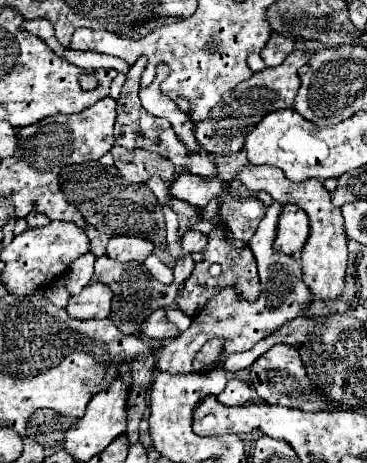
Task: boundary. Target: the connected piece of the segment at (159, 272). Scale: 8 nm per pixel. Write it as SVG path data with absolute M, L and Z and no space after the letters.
M149 255L143 263L145 263L145 267L149 269L149 273L151 273L157 281L161 281L161 283L171 283L171 281L173 281L173 271L171 271L167 265L163 265L163 263L157 259L157 255Z

